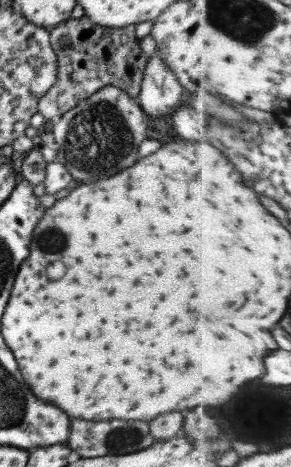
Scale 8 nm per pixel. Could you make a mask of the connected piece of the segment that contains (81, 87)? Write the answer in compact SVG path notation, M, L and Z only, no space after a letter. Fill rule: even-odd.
M85 16L65 20L61 24L56 24L49 29L49 44L53 49L57 59L56 79L51 88L39 98L38 112L45 120L56 120L64 112L72 109L77 103L89 98L103 87L113 86L121 88L127 96L137 98L140 80L145 68L148 56L139 50L138 38L133 34L135 26L125 26L125 28L101 28L89 22Z

